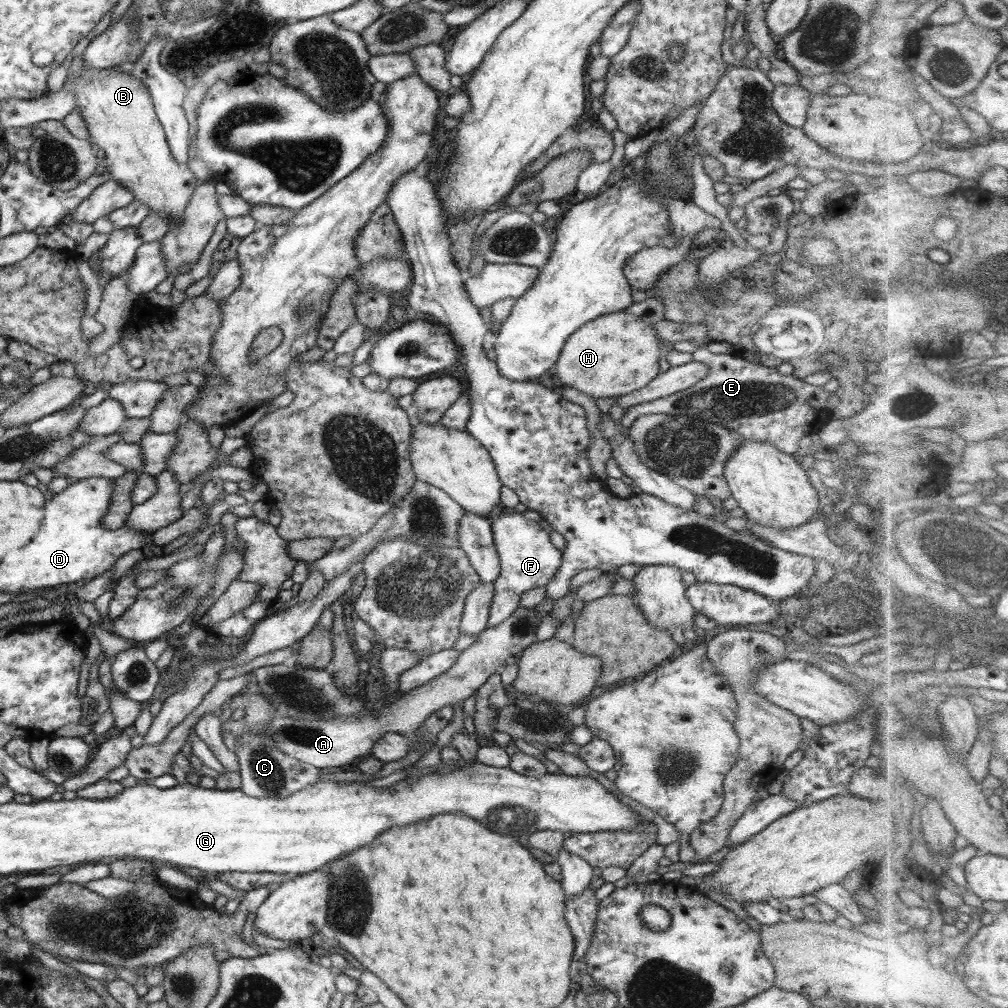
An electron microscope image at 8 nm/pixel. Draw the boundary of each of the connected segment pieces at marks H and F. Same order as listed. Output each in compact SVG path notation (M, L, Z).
M630 312L606 314L583 324L563 344L555 364L562 386L569 386L589 397L610 398L644 388L661 371L658 365L661 340L656 329Z
M500 507L488 517L494 546L500 559L500 576L493 582L495 595L487 624L487 628L492 628L506 620L520 606L519 600L523 592L544 587L550 582L560 566L562 553L552 545L549 533L536 521L525 518L518 509L509 510Z

